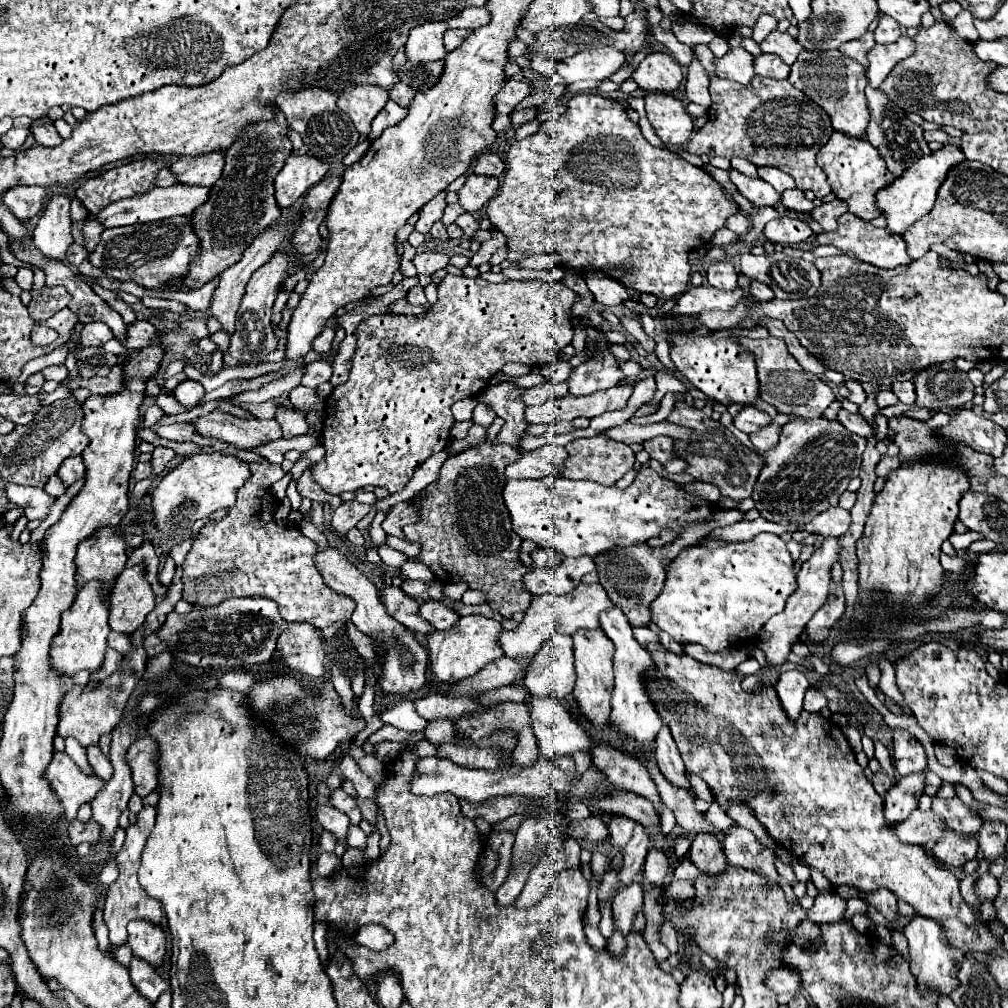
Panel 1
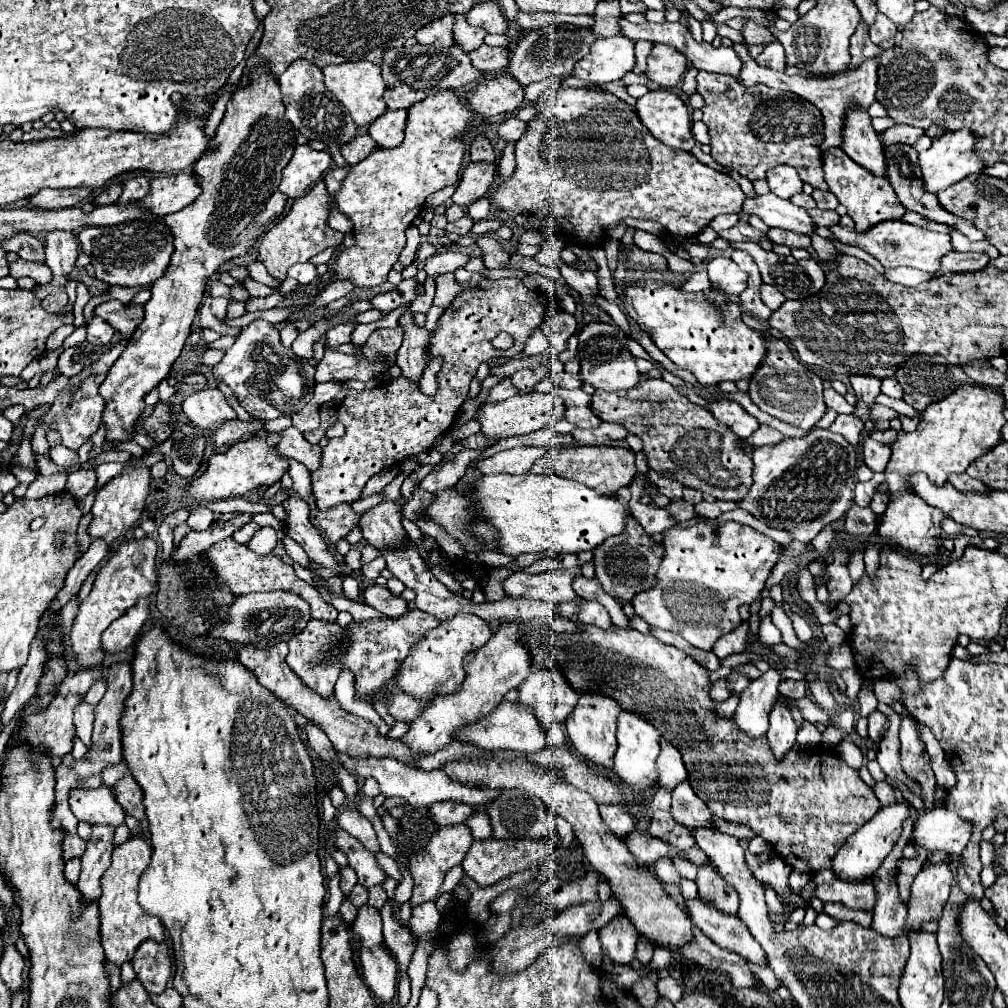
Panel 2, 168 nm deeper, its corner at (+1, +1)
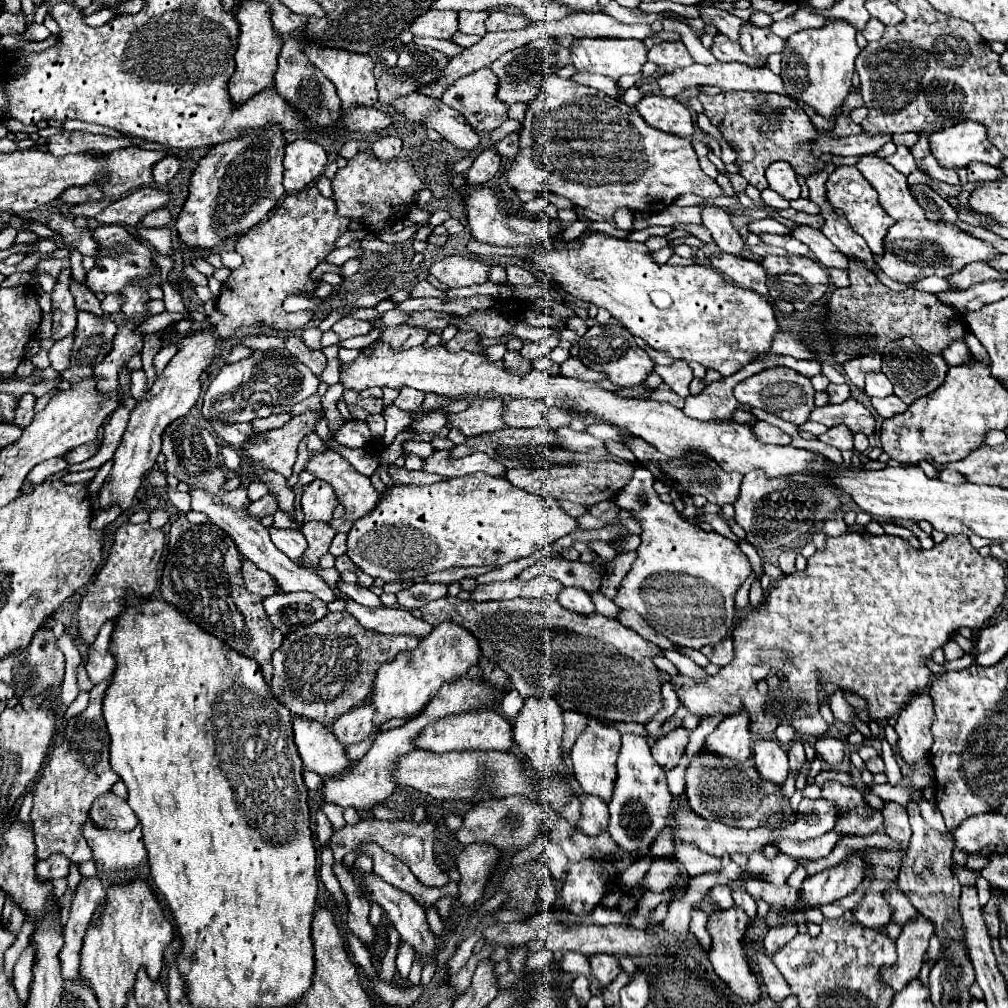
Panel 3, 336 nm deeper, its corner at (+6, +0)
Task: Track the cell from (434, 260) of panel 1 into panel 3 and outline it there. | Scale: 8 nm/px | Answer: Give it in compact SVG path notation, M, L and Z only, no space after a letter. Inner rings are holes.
M453 255L437 261L431 267L431 275L435 275L441 283L449 287L465 287L489 281L489 265L461 255Z

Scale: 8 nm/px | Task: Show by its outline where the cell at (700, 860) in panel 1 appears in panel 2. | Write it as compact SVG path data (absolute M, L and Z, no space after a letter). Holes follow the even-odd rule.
M700 864L698 866L698 894L704 900L710 900L716 904L718 910L726 914L736 914L738 912L738 894L732 886L726 884L726 880L716 872L712 864Z

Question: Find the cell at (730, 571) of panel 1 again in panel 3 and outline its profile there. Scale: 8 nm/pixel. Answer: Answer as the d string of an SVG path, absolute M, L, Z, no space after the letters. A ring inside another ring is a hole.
M635 465L631 481L619 491L619 497L611 499L615 501L615 505L619 505L619 509L631 511L641 525L641 535L639 535L641 545L637 547L637 559L633 561L631 571L621 581L613 603L619 605L621 609L633 609L641 613L641 617L661 635L665 635L671 643L677 643L681 647L691 647L691 649L701 649L703 645L713 647L727 637L733 625L731 603L735 601L735 593L741 587L741 583L751 575L753 571L751 563L741 553L735 541L715 531L705 533L697 525L685 521L671 503L663 503L659 499L659 495L653 489L653 483L655 483L655 477L651 475L651 471L641 465ZM641 497L647 499L647 505L641 503Z

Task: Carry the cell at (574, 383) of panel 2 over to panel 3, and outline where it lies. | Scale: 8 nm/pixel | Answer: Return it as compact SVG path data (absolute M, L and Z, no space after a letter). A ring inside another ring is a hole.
M569 357L563 365L561 365L561 375L565 377L573 377L573 379L587 379L587 381L603 381L603 373L595 373L593 369L585 369L585 365L575 359L575 357Z

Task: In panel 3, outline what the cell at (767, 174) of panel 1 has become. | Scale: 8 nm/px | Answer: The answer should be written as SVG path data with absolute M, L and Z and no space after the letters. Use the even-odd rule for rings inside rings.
M785 161L771 163L769 169L765 171L765 177L767 177L769 189L777 191L777 193L779 193L781 197L785 197L787 201L791 201L791 199L799 199L799 195L801 195L801 187L799 187L799 183L797 183L795 171L793 171L791 165L787 165Z

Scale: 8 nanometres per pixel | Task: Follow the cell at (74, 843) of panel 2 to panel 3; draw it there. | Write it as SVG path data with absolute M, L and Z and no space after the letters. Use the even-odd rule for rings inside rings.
M55 853L49 859L37 863L37 869L35 869L37 871L37 879L39 881L53 881L53 879L67 877L69 875L69 865L71 865L71 861L67 857Z

